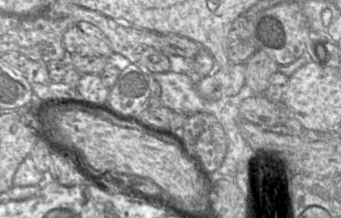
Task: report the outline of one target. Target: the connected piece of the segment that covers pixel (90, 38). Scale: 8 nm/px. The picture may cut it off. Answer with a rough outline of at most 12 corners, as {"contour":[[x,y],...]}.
{"contour":[[86,22],[63,35],[67,54],[112,57],[103,33]]}

